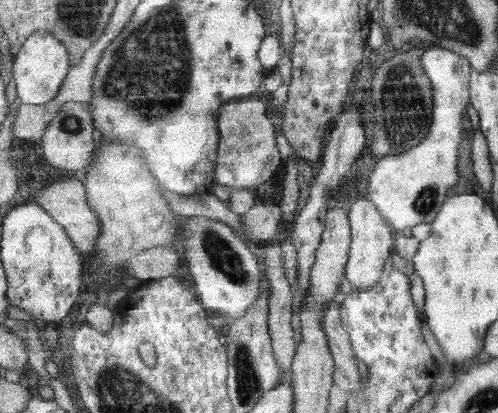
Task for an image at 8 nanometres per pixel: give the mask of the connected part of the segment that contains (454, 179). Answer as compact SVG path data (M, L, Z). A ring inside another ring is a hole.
M433 46L421 56L422 66L434 89L435 120L421 148L381 158L368 181L366 199L373 201L399 232L419 224L432 224L446 201L447 192L459 182L459 146L463 142L463 114L472 104L472 65L451 49Z

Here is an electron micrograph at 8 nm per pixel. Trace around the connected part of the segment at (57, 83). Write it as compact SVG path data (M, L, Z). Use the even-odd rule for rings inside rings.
M46 31L33 33L13 58L12 72L20 102L34 105L51 102L59 94L72 66L68 48L56 36Z

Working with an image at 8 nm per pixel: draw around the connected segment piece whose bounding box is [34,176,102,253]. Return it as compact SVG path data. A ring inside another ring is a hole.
M79 176L65 181L56 181L45 185L39 194L35 194L35 202L41 205L59 224L65 227L73 244L83 252L93 253L102 231L102 224L96 212L93 212L88 201L87 189Z

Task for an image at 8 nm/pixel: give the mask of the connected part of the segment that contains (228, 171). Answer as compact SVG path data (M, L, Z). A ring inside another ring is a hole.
M257 99L224 104L218 114L220 144L216 160L216 179L232 189L258 189L272 183L284 160L277 148L277 130L271 122L265 102Z

